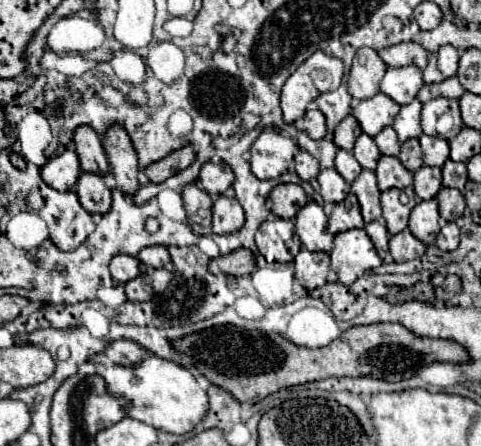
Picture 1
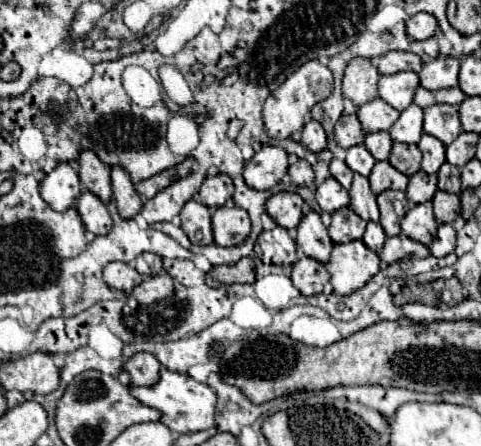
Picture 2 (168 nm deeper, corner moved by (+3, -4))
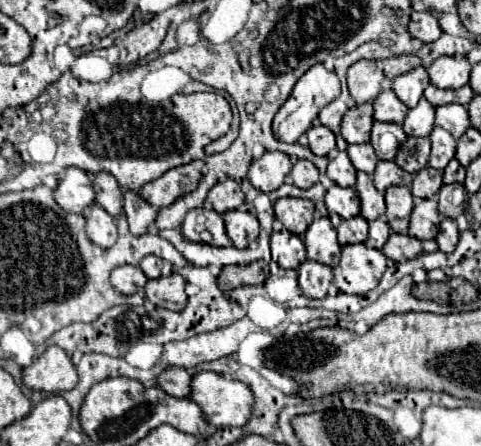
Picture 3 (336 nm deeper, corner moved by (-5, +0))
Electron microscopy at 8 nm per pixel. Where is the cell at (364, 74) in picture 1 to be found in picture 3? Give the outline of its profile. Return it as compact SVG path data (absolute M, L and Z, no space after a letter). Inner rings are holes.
M361 59L353 63L347 71L349 93L357 105L371 103L385 87L385 75L371 59Z

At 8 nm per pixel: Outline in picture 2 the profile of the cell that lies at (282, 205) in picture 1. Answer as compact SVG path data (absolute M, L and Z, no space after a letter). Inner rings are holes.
M277 193L267 201L267 213L279 227L291 231L303 217L303 205L305 201L297 193Z

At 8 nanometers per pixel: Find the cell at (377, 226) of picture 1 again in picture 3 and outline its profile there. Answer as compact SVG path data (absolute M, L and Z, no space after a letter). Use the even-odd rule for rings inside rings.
M375 219L375 221L369 223L369 239L365 241L365 245L373 247L373 249L381 249L387 243L389 235L391 235L391 229L389 229L387 221Z

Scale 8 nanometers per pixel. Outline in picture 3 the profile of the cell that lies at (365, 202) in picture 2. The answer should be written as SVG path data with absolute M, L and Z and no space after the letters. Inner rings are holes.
M357 173L355 191L357 191L359 199L361 199L361 215L367 221L373 221L373 219L385 215L385 197L383 197L383 193L379 193L375 189L371 175Z

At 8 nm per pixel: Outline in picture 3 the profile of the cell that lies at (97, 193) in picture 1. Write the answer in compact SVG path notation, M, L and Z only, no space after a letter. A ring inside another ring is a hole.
M93 203L85 211L85 217L87 217L87 237L93 243L97 243L103 249L115 245L115 241L117 241L117 221L115 221L113 215L109 215L103 207Z

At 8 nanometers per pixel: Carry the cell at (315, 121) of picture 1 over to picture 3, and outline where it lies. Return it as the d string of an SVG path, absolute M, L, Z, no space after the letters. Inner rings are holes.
M315 123L309 131L307 131L307 137L309 137L309 147L315 155L329 155L335 151L335 135L329 127L321 125L321 123Z

